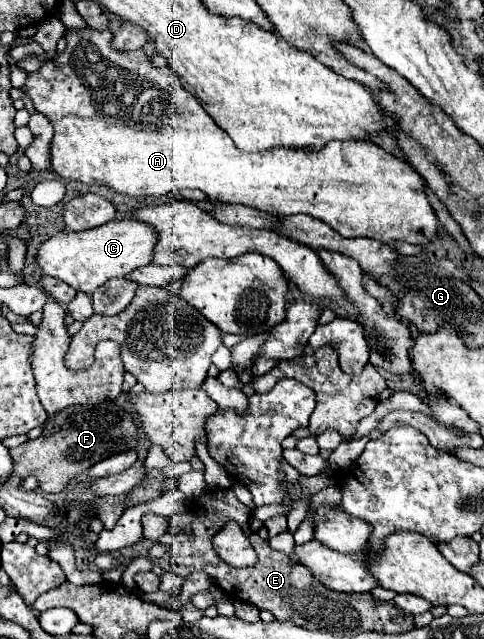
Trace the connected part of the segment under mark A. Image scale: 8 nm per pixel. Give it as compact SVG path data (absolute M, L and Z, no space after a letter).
M90 26L80 28L80 30L66 30L66 50L52 58L46 60L36 72L30 72L22 90L30 96L30 100L34 102L34 108L38 112L44 112L50 122L54 124L54 138L50 144L50 156L52 156L52 168L63 179L84 182L84 184L104 184L120 194L128 194L134 198L140 196L164 196L166 192L172 190L184 190L184 188L198 188L202 190L208 200L212 202L228 202L228 204L244 204L244 206L252 206L256 210L268 212L268 214L282 214L282 216L290 216L290 214L310 214L312 218L320 218L322 222L326 222L328 226L332 226L332 230L336 230L340 236L344 238L374 238L378 242L388 242L388 246L392 250L396 250L398 242L408 242L408 244L420 244L426 246L430 242L434 242L438 238L438 218L428 202L426 196L426 184L424 178L402 158L386 152L384 148L372 144L372 142L356 142L356 140L332 140L328 142L324 148L320 150L268 150L268 152L252 152L246 154L242 150L236 150L236 144L232 142L232 138L228 138L228 134L224 134L224 130L220 130L220 126L216 126L216 122L210 118L210 114L200 106L200 102L196 102L196 98L186 92L186 88L182 86L180 78L176 78L176 72L166 66L166 68L154 68L150 64L150 58L142 52L142 50L134 50L134 52L116 52L110 48L110 40L113 38L111 30L92 30Z

